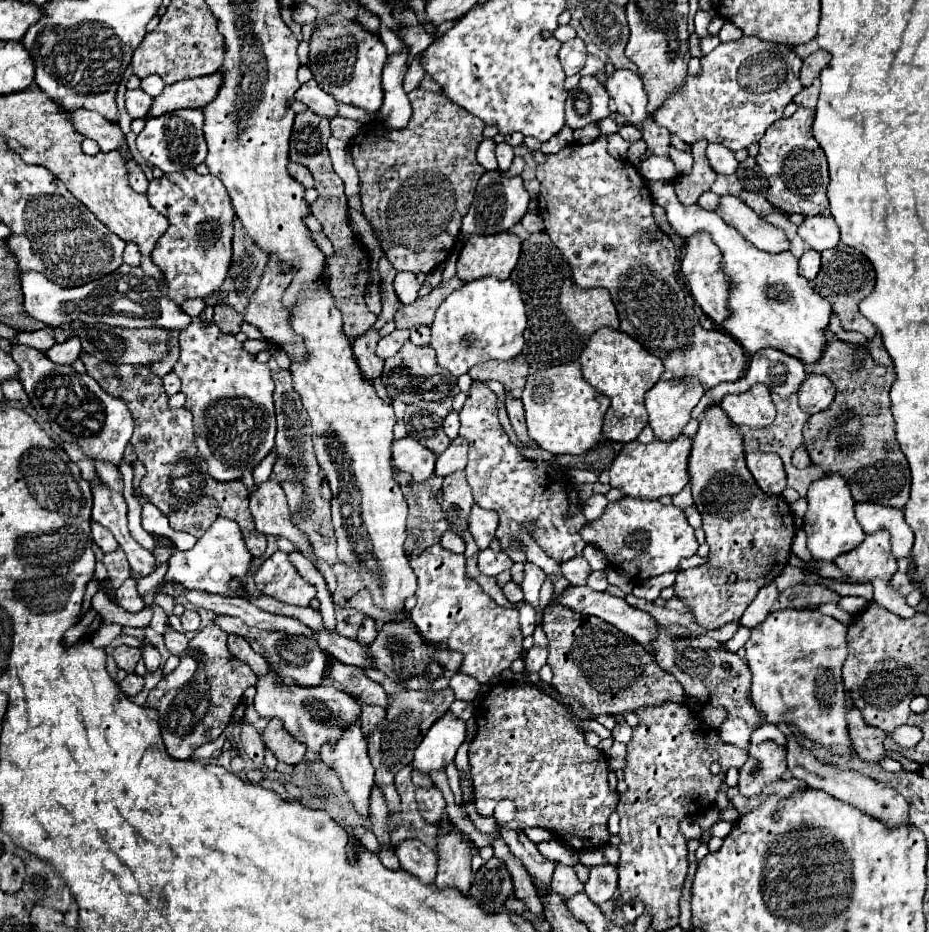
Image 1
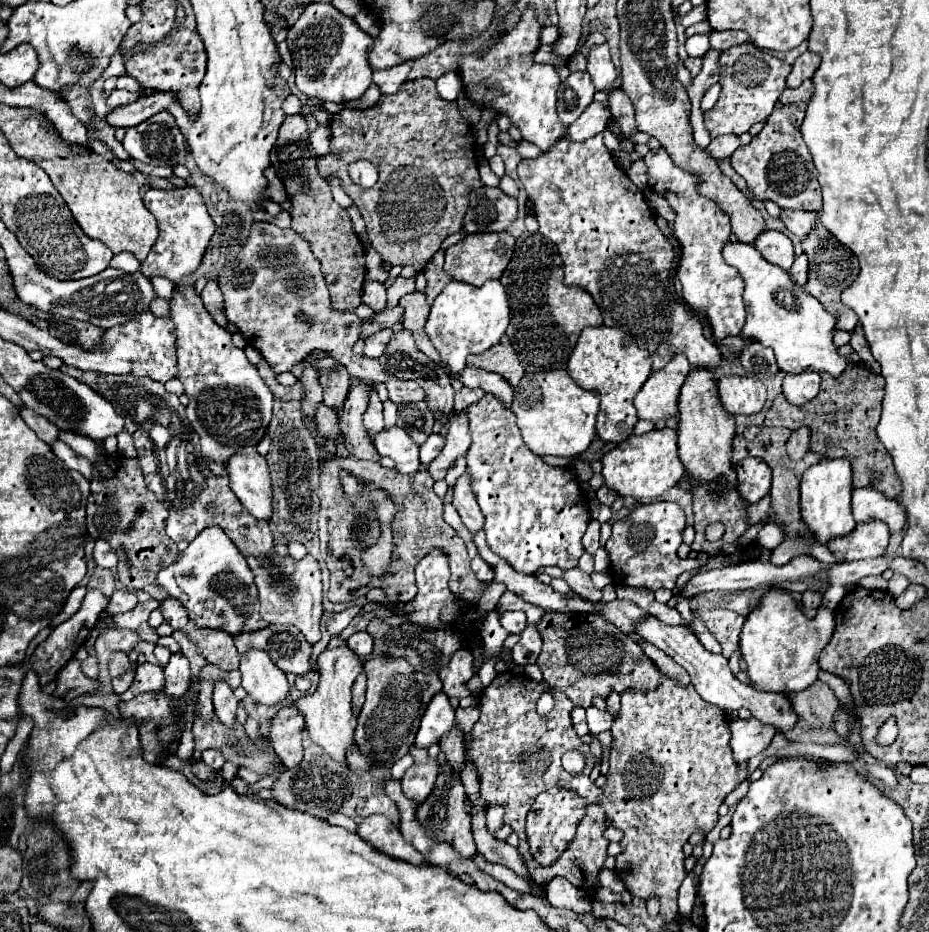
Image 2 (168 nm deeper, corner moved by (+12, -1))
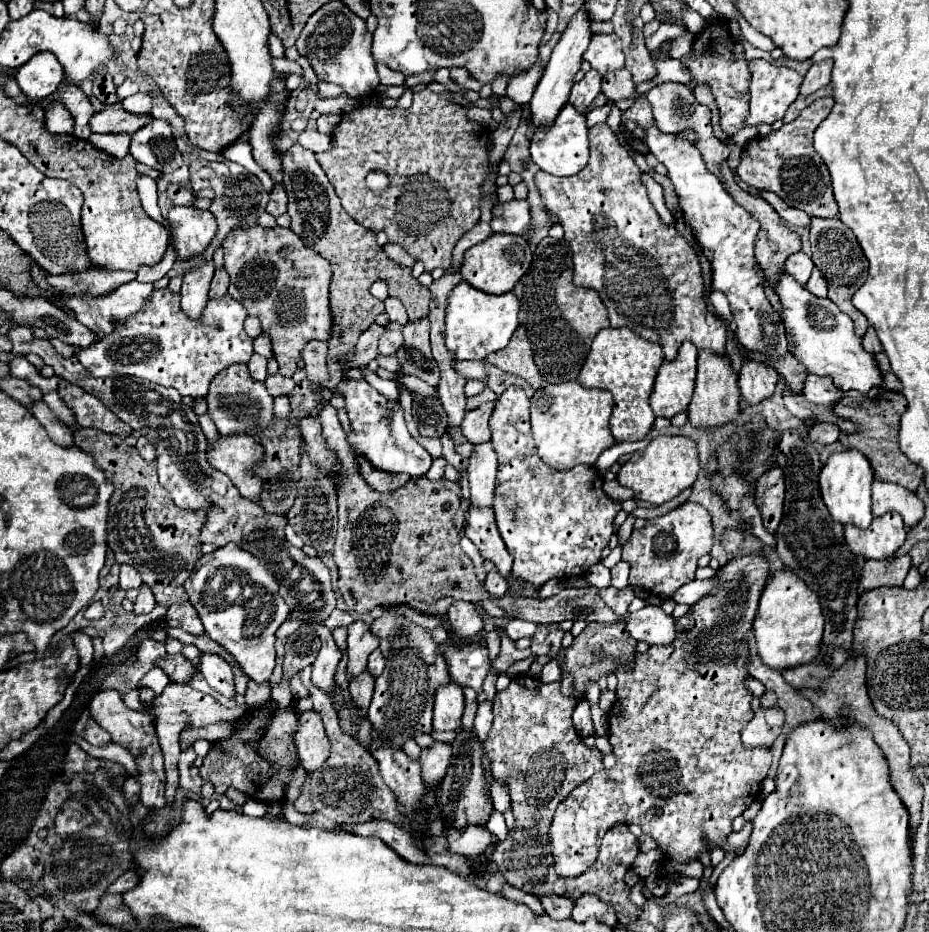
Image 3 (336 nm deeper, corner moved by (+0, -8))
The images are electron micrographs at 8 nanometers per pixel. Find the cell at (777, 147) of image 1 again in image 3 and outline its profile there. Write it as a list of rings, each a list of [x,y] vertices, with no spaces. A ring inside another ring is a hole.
[[[833,97],[817,99],[795,121],[783,125],[779,131],[771,131],[765,137],[751,139],[743,147],[737,175],[755,189],[767,189],[777,193],[785,203],[805,211],[809,217],[837,217],[839,211],[833,197],[827,165],[813,149],[813,133],[817,125],[829,115],[833,105]]]

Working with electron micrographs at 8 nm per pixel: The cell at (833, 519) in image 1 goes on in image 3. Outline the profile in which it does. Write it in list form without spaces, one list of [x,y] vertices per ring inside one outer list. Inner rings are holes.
[[[845,449],[839,453],[833,453],[827,463],[821,469],[819,475],[819,485],[821,485],[821,495],[823,501],[831,513],[831,517],[845,525],[845,523],[853,523],[855,527],[869,527],[873,521],[873,513],[871,513],[871,483],[873,483],[875,475],[873,475],[873,467],[869,463],[869,459],[857,451],[857,449]]]

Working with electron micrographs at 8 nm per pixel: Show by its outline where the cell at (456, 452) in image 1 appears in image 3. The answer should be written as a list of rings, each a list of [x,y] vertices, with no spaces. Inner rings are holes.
[[[485,403],[479,405],[473,411],[465,413],[465,419],[461,423],[461,431],[467,437],[467,441],[473,441],[473,445],[477,443],[485,443],[491,439],[491,429],[489,429],[489,417],[495,409],[495,403]]]

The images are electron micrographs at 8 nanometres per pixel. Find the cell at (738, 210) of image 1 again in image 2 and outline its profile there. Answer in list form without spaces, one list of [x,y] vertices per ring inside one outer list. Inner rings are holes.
[[[765,230],[753,240],[753,248],[771,264],[789,270],[793,264],[793,246],[791,240],[777,230]]]

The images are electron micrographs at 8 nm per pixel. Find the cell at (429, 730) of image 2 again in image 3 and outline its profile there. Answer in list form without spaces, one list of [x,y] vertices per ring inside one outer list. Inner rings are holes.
[[[457,683],[439,685],[433,707],[433,727],[439,731],[459,731],[463,715],[463,689]]]

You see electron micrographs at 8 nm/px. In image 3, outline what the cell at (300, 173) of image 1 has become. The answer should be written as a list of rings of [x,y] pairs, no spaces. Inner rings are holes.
[[[277,185],[273,191],[271,191],[271,197],[269,197],[269,203],[267,203],[267,213],[271,213],[273,217],[279,217],[287,211],[287,195],[283,191],[281,185]]]

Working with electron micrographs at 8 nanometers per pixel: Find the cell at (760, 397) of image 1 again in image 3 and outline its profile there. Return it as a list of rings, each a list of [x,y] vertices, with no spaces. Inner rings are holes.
[[[749,361],[743,365],[739,375],[741,395],[749,405],[757,405],[769,395],[773,395],[777,381],[779,381],[779,373],[775,371],[775,367],[759,361]]]

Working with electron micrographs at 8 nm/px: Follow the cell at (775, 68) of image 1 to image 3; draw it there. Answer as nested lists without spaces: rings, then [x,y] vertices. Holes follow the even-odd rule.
[[[763,59],[749,61],[753,71],[751,79],[751,113],[747,119],[749,127],[757,127],[759,123],[773,123],[783,119],[789,105],[799,95],[799,85],[803,77],[787,67],[771,65]]]

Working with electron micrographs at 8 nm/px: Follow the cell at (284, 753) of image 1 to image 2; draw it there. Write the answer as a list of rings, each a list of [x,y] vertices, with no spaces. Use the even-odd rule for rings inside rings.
[[[283,706],[269,724],[269,742],[285,768],[293,768],[301,762],[301,732],[305,728],[303,716],[295,706]]]

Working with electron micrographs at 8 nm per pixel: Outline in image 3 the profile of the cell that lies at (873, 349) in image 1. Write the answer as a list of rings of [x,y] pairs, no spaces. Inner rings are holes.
[[[873,327],[867,329],[867,333],[863,337],[863,347],[865,347],[865,351],[871,351],[871,353],[881,353],[883,351],[883,345],[881,345]]]

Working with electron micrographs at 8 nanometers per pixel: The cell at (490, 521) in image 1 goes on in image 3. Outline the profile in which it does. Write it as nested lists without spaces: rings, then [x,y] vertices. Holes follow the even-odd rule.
[[[489,441],[473,447],[467,473],[469,473],[469,485],[471,485],[471,503],[477,507],[491,505],[493,491],[495,491],[497,455]]]

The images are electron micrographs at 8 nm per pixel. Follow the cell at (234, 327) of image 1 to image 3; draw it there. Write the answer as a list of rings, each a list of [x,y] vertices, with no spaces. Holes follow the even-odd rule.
[[[217,269],[215,277],[211,281],[209,297],[223,297],[227,293],[227,287],[229,287],[229,275],[227,275],[227,271],[225,269]]]

